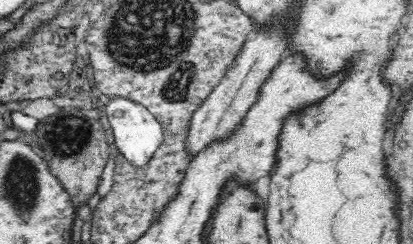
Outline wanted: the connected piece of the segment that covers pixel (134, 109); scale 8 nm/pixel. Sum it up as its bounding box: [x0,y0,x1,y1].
[106,96,163,171]

